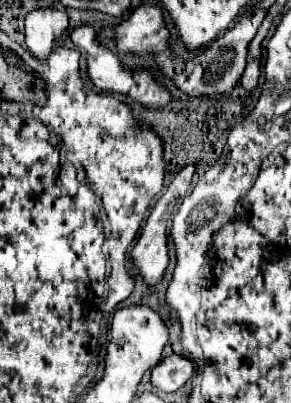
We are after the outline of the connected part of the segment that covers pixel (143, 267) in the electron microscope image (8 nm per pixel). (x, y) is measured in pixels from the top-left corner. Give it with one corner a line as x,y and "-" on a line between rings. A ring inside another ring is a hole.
185,166
177,172
177,176
171,180
167,192
157,200
155,208
151,210
151,216
147,218
133,250
129,252
129,262
131,262
131,268
143,278
145,286
147,288
153,288
157,282
163,280
163,274
165,274
165,268
169,264
169,256
167,256
167,246
165,246
165,230
167,230
167,220
171,216
171,210
175,206
175,202
181,200
183,194
189,192
189,186
191,186
191,180
193,180
193,174
195,174
195,166

